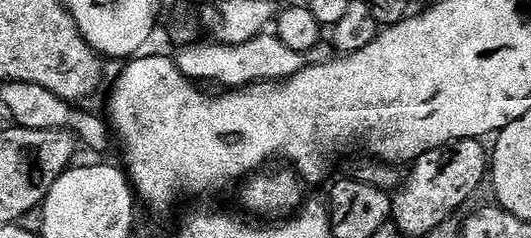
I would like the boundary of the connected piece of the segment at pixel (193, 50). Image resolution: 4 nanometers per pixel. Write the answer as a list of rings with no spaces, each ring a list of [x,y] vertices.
[[[263,32],[250,42],[224,45],[219,42],[200,44],[193,42],[183,45],[175,55],[175,62],[185,77],[194,81],[216,82],[221,87],[235,90],[253,83],[275,82],[293,76],[307,67],[308,58],[305,53],[291,50],[273,33]]]

